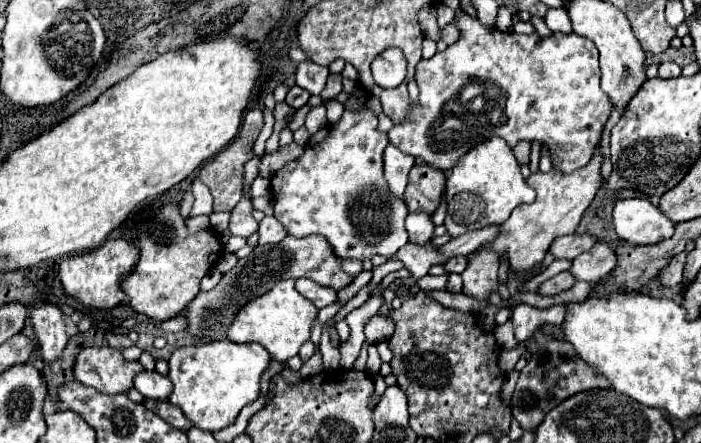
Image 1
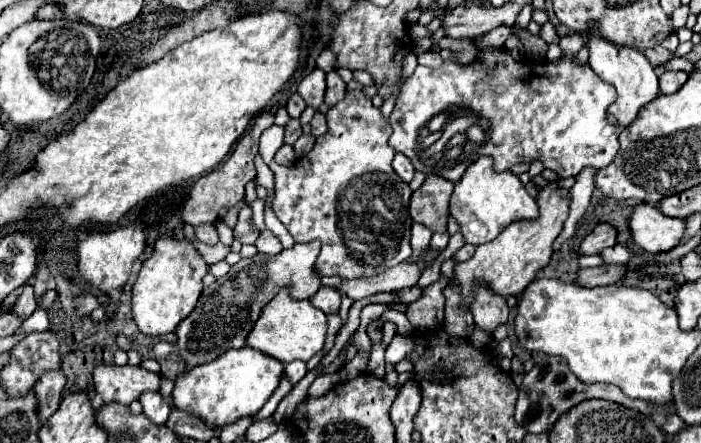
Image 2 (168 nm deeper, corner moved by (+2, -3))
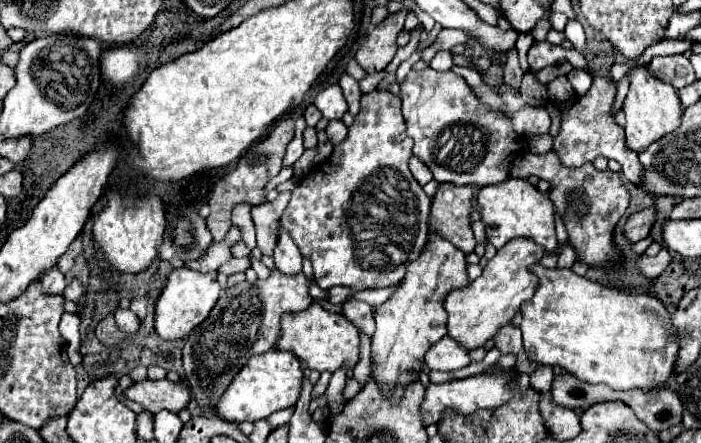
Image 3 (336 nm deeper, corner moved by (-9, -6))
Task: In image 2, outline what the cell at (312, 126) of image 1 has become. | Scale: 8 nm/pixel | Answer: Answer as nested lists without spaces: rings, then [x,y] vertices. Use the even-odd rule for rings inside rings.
[[[316,112],[310,124],[312,124],[312,134],[314,134],[314,136],[322,136],[322,134],[328,130],[328,126],[326,126],[326,116],[324,116],[322,112]]]

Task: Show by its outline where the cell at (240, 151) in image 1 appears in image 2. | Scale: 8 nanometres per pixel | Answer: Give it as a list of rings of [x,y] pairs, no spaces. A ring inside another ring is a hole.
[[[266,112],[266,114],[260,114],[260,116],[254,120],[250,132],[240,138],[240,142],[236,144],[236,148],[234,148],[234,152],[230,154],[230,158],[228,158],[222,166],[218,166],[212,174],[202,176],[202,178],[194,184],[194,188],[192,188],[192,192],[190,192],[190,198],[188,198],[186,206],[184,206],[184,222],[192,224],[194,228],[198,228],[198,226],[202,226],[202,224],[214,224],[214,222],[218,220],[220,208],[232,208],[234,204],[238,204],[240,200],[244,200],[244,186],[246,186],[246,182],[250,182],[250,180],[256,178],[254,158],[256,158],[256,154],[258,154],[258,138],[260,138],[260,134],[262,134],[266,128],[270,128],[272,124],[274,124],[274,116],[272,116],[272,114],[268,114],[268,112]]]

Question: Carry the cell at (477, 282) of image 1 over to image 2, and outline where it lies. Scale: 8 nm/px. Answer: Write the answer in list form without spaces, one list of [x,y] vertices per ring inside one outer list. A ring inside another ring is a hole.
[[[476,288],[476,300],[470,308],[474,322],[480,330],[492,334],[500,324],[508,322],[508,306],[506,300],[498,294],[492,294],[486,288]]]

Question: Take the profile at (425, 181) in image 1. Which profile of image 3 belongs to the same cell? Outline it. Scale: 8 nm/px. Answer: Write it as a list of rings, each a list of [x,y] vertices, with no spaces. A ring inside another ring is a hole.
[[[441,183],[431,205],[429,229],[451,241],[463,253],[471,253],[475,249],[475,239],[471,231],[471,201],[473,191],[469,185],[453,185]]]

